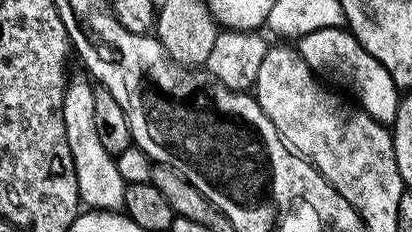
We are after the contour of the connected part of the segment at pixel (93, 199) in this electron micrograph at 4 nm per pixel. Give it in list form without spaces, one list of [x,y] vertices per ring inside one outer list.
[[[71,76],[64,91],[64,135],[68,135],[68,151],[72,151],[72,163],[76,167],[78,200],[90,211],[118,211],[124,203],[127,183],[117,170],[115,154],[104,151],[100,134],[96,132],[94,99],[95,86],[91,78]]]

